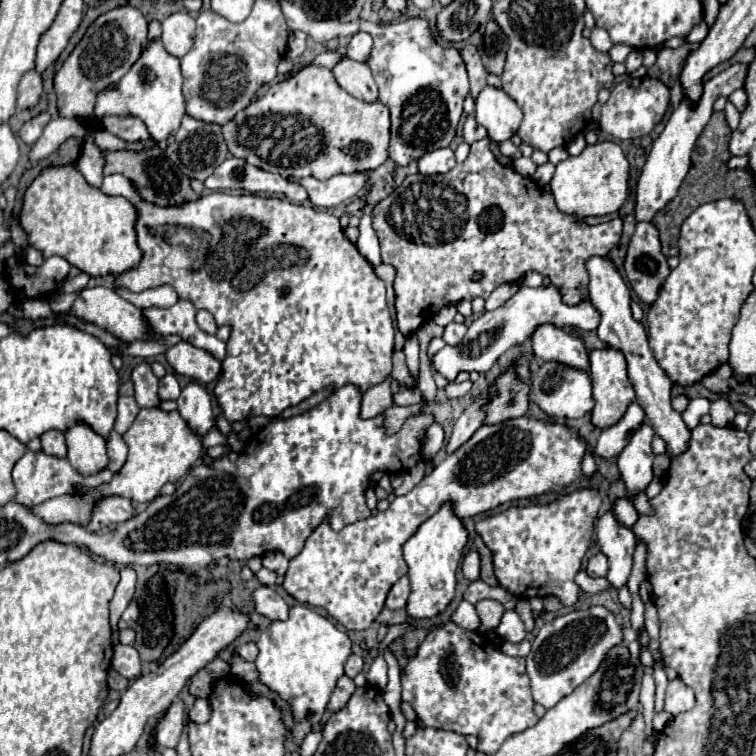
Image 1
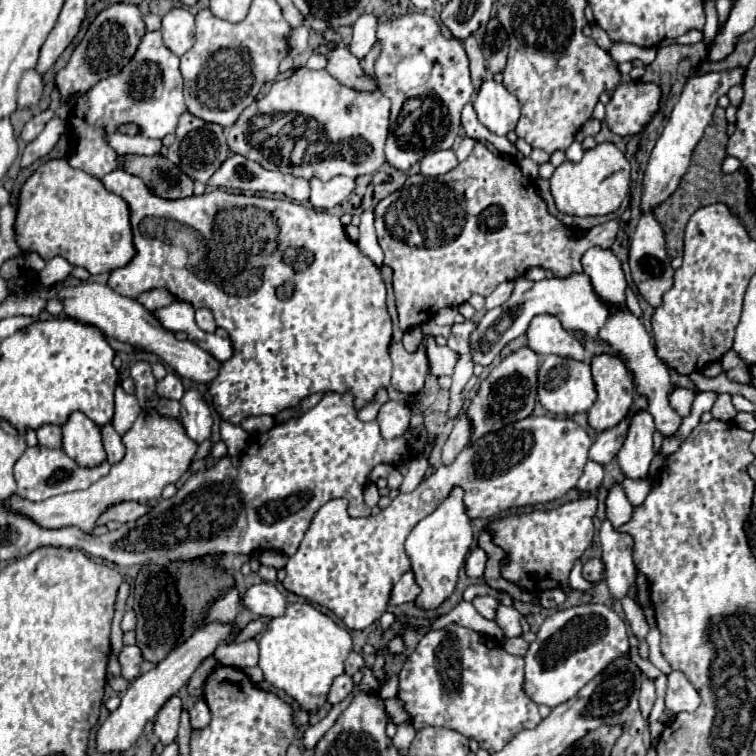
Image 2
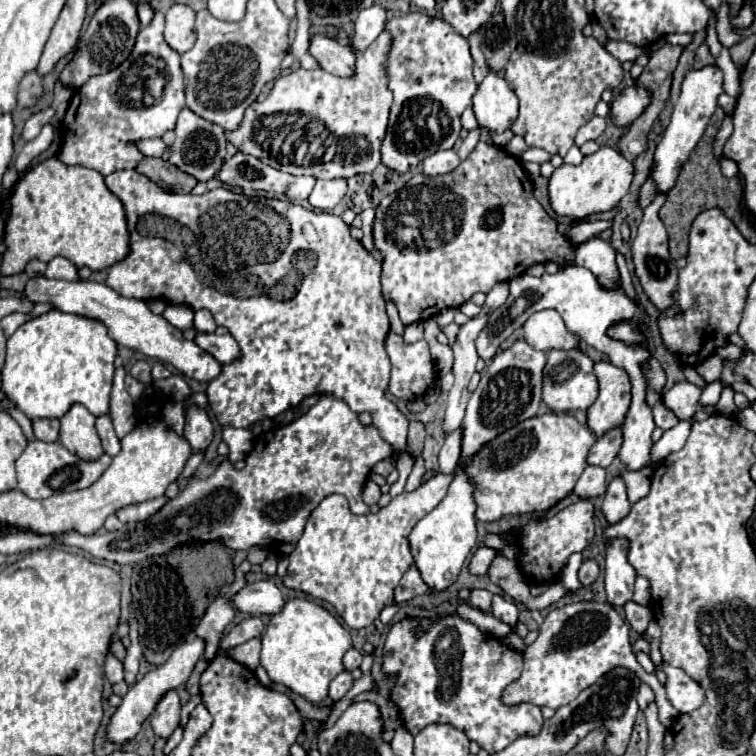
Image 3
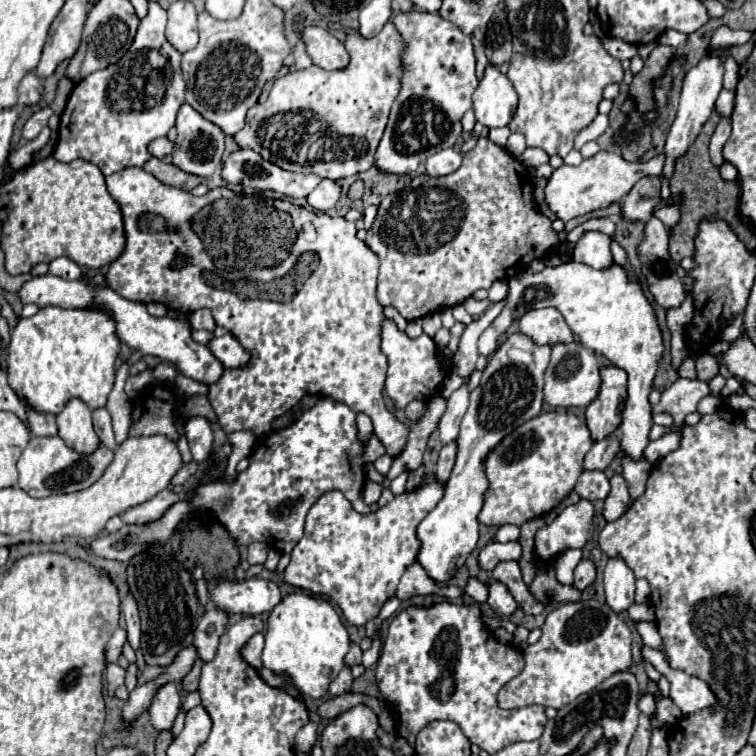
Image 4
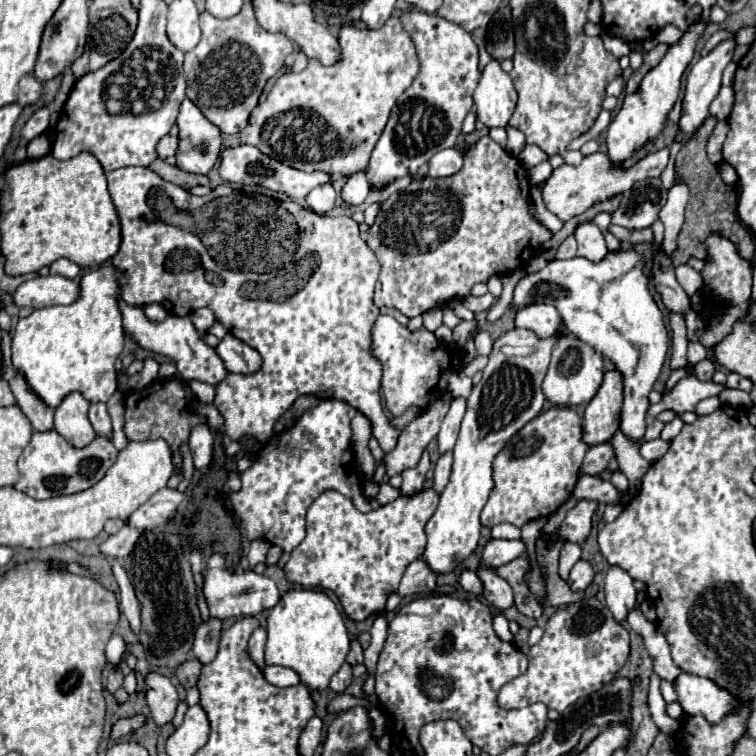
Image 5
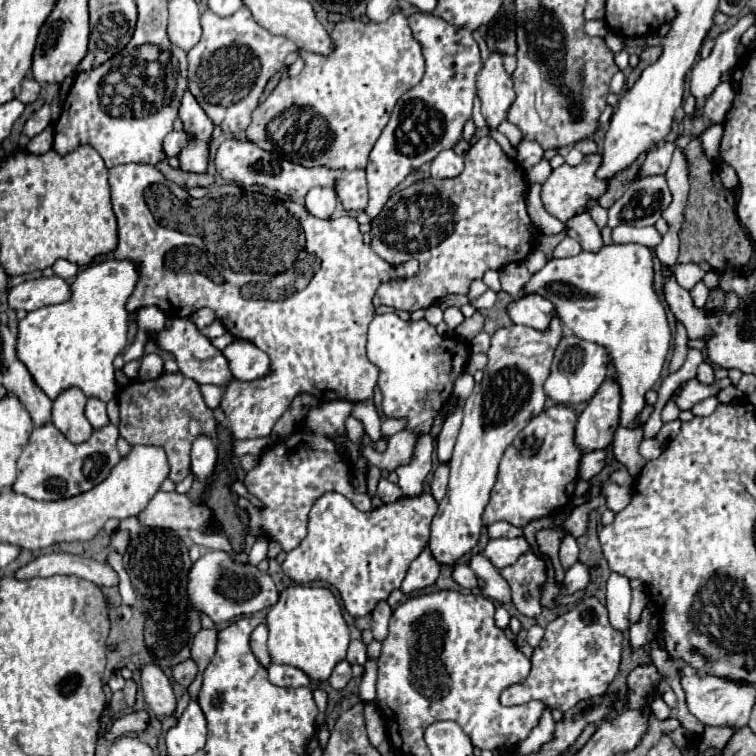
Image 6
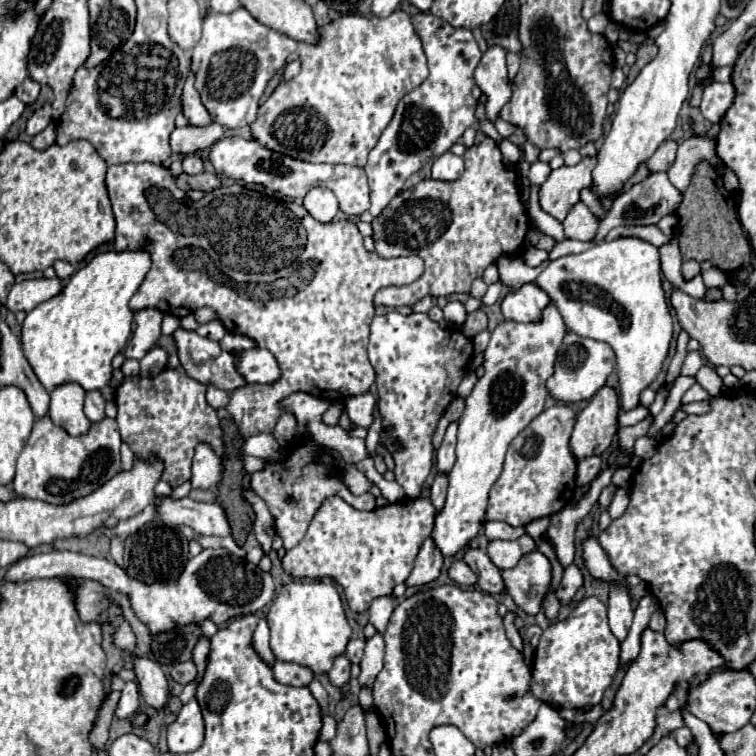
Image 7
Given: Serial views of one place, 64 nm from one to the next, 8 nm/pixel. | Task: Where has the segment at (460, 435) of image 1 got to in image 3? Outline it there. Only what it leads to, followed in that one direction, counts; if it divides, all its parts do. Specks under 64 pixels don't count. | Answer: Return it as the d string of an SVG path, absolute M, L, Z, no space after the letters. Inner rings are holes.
M456 430L454 434L450 434L440 450L438 462L440 462L440 472L444 474L452 474L452 470L458 464L460 458L460 440L462 440L462 430Z

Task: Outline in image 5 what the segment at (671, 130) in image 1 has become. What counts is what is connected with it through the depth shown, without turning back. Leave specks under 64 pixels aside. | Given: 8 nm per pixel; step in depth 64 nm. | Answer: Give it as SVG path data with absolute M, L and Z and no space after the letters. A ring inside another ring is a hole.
M722 40L708 56L700 58L686 78L686 94L684 94L684 112L680 118L680 132L676 140L684 140L704 122L708 116L708 106L716 98L720 90L722 72L728 62L732 62L732 54L736 48L736 40Z

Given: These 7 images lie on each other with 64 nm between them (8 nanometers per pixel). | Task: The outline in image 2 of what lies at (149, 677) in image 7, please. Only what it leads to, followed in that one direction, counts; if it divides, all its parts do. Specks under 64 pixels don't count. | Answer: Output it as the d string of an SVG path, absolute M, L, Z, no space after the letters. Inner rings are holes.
M172 696L172 698L164 704L164 708L160 708L160 712L156 714L154 734L160 738L160 742L162 742L164 746L176 740L178 722L180 722L180 712L182 712L180 698L178 698L178 696Z

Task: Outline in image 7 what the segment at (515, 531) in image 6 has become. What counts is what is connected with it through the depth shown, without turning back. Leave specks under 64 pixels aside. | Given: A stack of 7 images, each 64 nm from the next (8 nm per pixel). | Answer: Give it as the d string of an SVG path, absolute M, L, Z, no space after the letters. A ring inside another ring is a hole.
M486 522L484 532L486 532L488 540L496 540L496 538L500 538L500 540L516 540L526 530L524 528L514 528L514 526L504 524L504 522Z

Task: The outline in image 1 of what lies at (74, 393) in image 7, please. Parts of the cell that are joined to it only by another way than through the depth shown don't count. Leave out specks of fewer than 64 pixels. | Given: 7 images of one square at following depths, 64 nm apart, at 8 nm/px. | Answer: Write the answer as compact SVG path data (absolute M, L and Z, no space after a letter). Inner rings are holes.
M76 422L68 432L64 432L66 446L68 446L68 460L80 474L96 474L98 470L106 468L106 440L92 432L88 424Z

